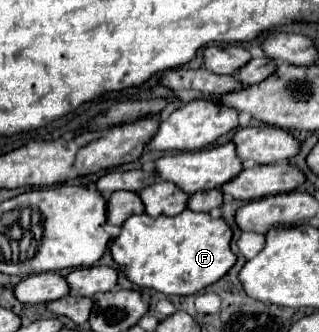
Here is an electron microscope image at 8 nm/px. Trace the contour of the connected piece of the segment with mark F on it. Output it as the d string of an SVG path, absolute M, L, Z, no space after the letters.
M191 210L163 218L139 214L121 224L121 232L111 244L111 256L117 266L125 268L129 282L165 296L191 296L217 282L235 264L229 242L231 228L223 218L213 220L211 214Z

